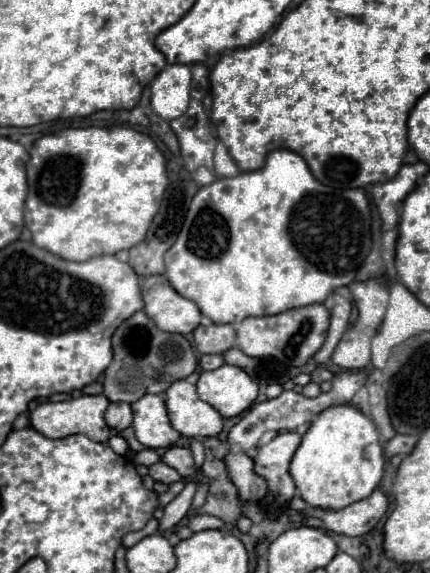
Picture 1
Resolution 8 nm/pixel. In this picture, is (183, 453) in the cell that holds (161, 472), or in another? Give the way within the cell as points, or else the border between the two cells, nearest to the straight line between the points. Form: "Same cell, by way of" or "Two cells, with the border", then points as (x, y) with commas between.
Two cells, with the border (162, 460), (169, 467), (173, 467), (183, 479)

